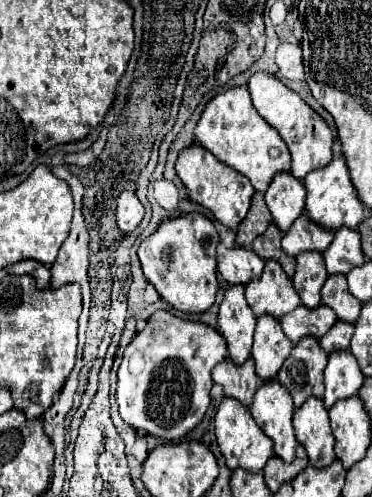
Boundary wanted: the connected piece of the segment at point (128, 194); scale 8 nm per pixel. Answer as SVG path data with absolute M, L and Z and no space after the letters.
M133 189L121 191L121 195L117 197L117 225L119 225L119 229L125 235L131 233L141 223L143 215L145 215L145 207L137 199L135 191Z

